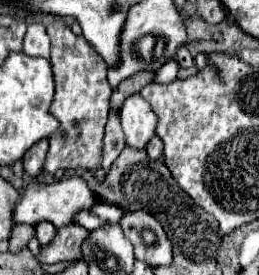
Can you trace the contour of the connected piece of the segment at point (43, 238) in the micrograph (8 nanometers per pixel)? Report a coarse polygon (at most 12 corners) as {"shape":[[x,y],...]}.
{"shape":[[47,221],[35,225],[41,247],[53,241],[57,229]]}

